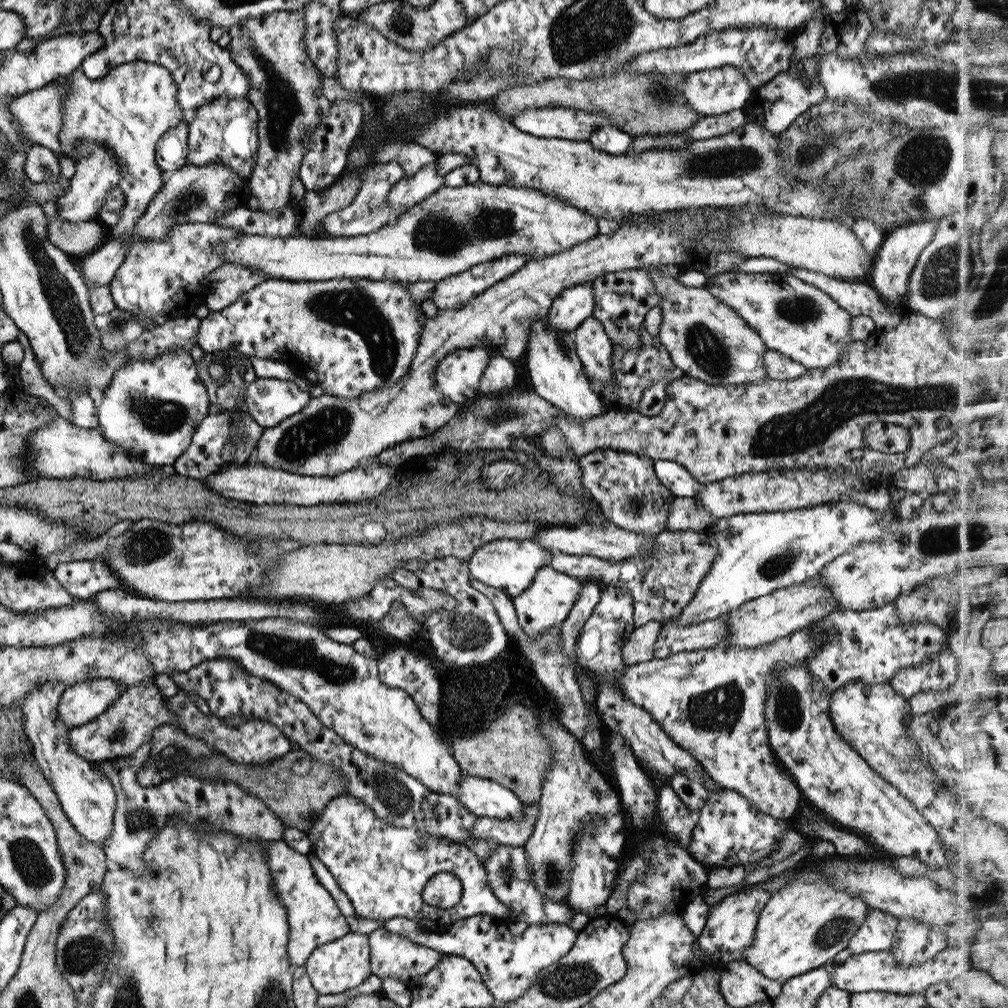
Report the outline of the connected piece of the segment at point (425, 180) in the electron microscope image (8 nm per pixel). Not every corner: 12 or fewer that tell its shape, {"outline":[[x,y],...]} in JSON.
{"outline":[[437,162],[400,178],[384,202],[409,208],[443,187]]}

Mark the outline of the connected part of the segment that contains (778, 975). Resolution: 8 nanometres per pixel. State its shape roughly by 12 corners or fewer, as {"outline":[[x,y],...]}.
{"outline":[[819,871],[770,894],[742,961],[782,982],[823,967],[868,906]]}

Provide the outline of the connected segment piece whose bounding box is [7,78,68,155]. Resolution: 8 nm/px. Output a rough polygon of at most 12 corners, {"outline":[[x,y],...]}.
{"outline":[[57,78],[7,106],[28,142],[61,153],[61,99]]}

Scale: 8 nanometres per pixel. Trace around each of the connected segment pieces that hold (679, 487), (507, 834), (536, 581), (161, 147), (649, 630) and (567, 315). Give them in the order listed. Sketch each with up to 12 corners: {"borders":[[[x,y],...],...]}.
{"borders":[[[657,460],[659,482],[677,497],[696,495],[704,484],[679,463]],[[524,803],[520,819],[477,817],[472,839],[523,846],[540,811]],[[543,566],[511,598],[528,637],[571,611],[581,582]],[[189,120],[155,143],[155,165],[175,171],[186,164]],[[645,622],[634,628],[621,648],[623,662],[651,660],[660,627]],[[591,282],[551,301],[550,329],[572,332],[594,307]]]}

